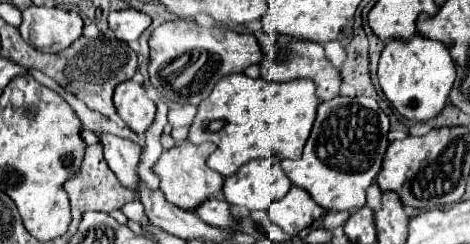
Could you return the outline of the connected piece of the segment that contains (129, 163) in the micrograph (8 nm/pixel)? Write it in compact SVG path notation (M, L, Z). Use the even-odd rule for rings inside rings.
M100 135L100 139L104 145L104 159L108 161L108 167L116 173L118 181L124 187L136 193L140 183L140 177L136 173L140 161L140 145L116 135Z

